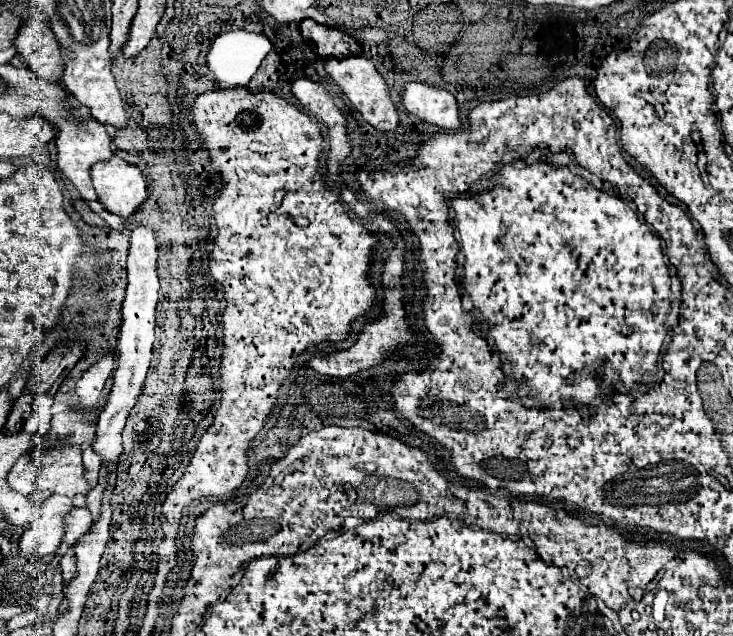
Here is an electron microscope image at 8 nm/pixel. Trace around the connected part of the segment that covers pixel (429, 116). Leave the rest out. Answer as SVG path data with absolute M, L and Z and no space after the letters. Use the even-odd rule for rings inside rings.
M409 82L403 88L403 108L409 114L429 124L435 124L439 128L445 128L445 130L463 128L457 98L443 88Z

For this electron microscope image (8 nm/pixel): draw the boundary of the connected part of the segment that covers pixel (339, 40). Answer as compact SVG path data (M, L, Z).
M303 20L301 34L321 58L345 58L361 54L361 44L337 28L321 26L313 20Z

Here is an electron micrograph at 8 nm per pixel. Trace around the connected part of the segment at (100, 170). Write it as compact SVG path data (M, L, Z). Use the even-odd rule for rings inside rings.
M113 156L111 162L99 162L91 170L93 186L105 210L129 218L147 200L147 180L141 170Z

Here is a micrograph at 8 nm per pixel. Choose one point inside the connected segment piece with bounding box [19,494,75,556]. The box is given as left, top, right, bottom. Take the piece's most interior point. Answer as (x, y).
(45, 535)

